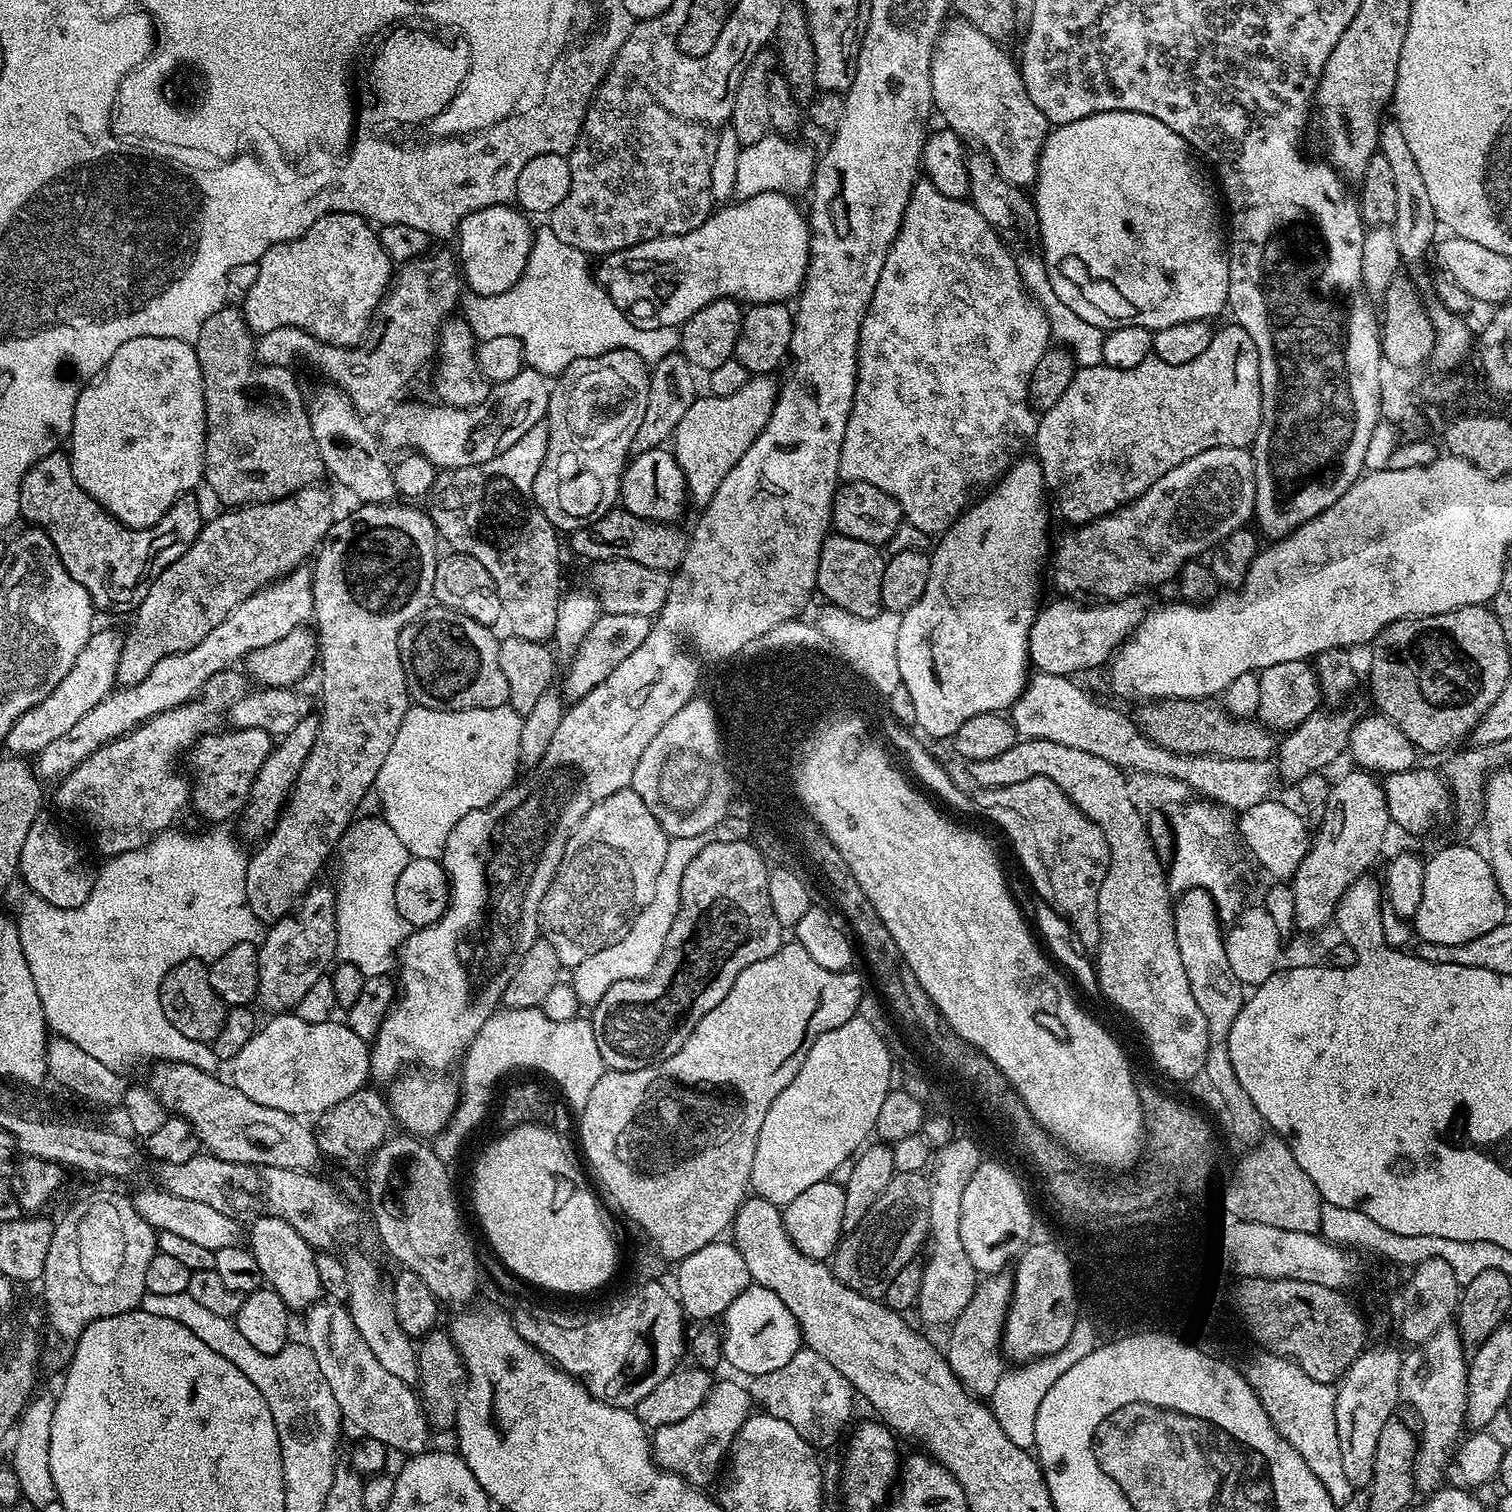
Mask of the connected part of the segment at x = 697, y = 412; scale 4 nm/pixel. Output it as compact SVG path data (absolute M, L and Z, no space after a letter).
M756 374L748 379L742 390L729 396L701 395L690 410L686 410L682 422L678 422L672 433L670 451L682 470L688 487L688 499L693 505L707 506L712 501L718 486L722 486L722 478L730 474L738 458L750 450L754 438L758 438L766 426L778 391L777 381L772 379L768 374Z

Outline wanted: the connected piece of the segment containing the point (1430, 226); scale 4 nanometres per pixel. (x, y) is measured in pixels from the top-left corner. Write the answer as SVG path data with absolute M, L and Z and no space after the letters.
M1395 118L1385 119L1381 123L1378 152L1386 158L1386 162L1390 162L1390 171L1394 174L1394 199L1398 205L1398 214L1390 227L1398 238L1398 254L1404 262L1420 260L1427 252L1429 255L1437 239L1438 221L1434 214L1434 205L1430 202L1430 194L1426 190L1426 182L1418 171L1418 158L1414 158L1414 153L1402 134L1402 126Z

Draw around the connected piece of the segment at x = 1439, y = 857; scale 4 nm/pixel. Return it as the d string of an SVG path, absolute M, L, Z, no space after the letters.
M1467 843L1452 844L1449 848L1434 853L1432 857L1427 857L1422 882L1422 902L1414 917L1414 932L1421 941L1446 943L1448 947L1456 943L1468 943L1503 923L1509 915L1507 912L1510 912L1510 905L1504 901L1504 896L1500 893L1487 858L1470 848Z

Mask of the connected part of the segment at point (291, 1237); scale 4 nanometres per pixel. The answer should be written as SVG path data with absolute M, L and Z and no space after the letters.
M259 1216L251 1221L246 1232L247 1247L254 1254L254 1262L258 1262L258 1270L262 1270L267 1287L273 1288L282 1298L282 1302L289 1310L307 1310L321 1299L320 1283L318 1282L317 1253L286 1222L277 1216Z

